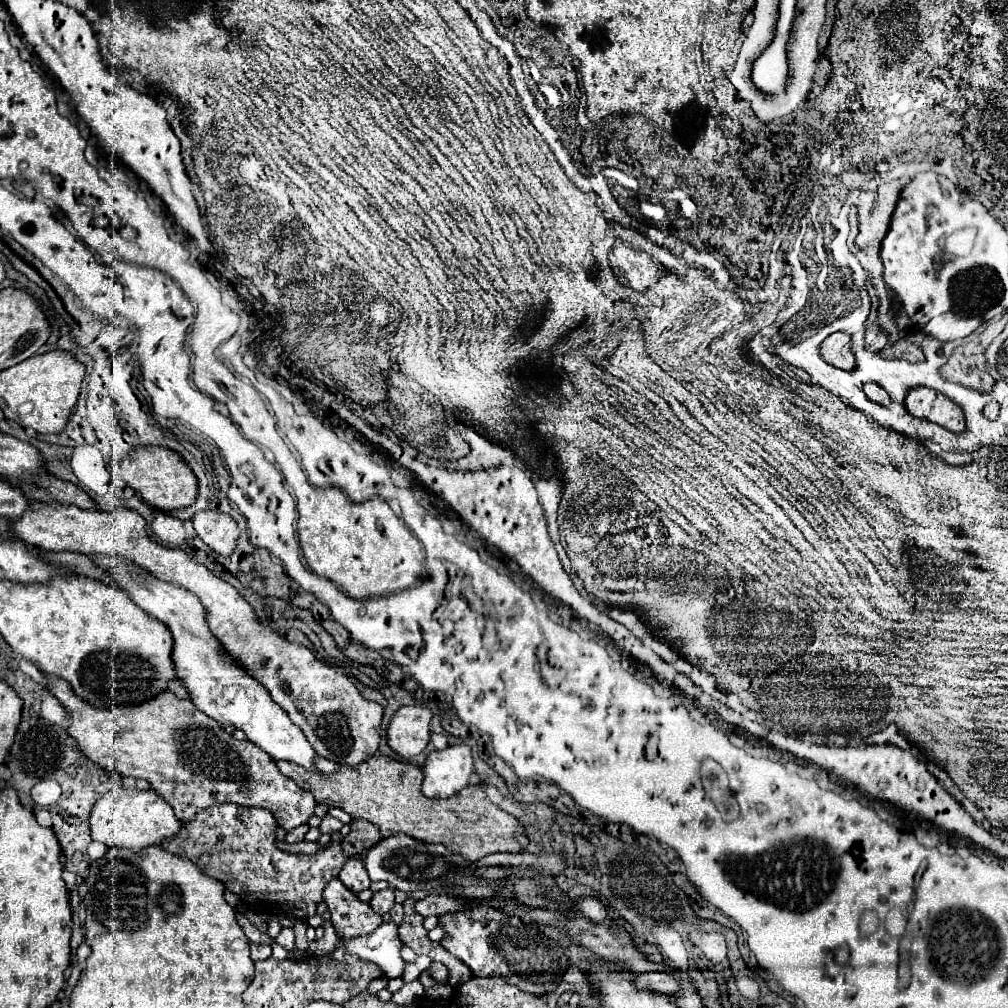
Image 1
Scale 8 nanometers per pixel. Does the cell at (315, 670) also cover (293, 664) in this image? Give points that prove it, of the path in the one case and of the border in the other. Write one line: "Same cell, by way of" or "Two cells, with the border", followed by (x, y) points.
Same cell, by way of (304, 666)

